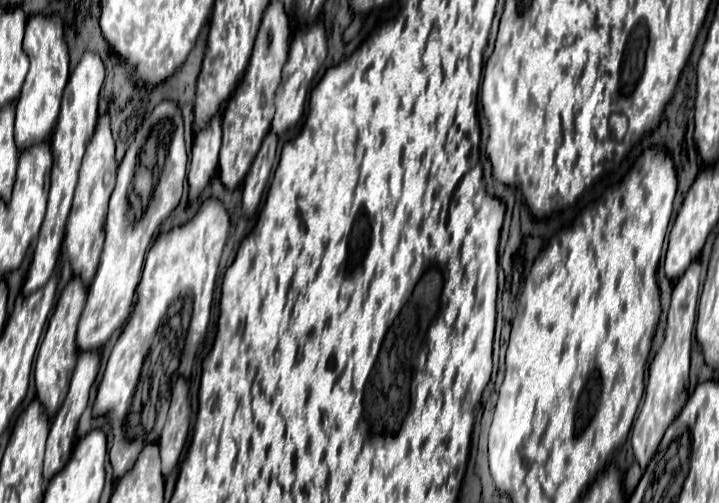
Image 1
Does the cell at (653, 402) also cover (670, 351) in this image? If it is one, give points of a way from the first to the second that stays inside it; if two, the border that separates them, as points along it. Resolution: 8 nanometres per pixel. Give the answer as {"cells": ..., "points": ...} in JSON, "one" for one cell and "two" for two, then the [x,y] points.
{"cells":"one","points":[[661,367]]}

